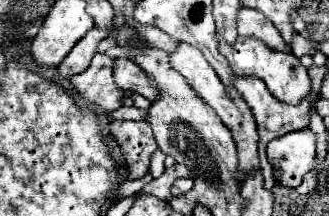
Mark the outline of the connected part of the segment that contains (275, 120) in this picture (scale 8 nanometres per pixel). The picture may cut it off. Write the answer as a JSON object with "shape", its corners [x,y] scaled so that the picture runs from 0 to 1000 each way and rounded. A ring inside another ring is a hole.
{"shape":[[[720,356],[714,366],[714,412],[739,440],[745,477],[763,495],[769,532],[775,532],[775,560],[781,560],[781,588],[787,588],[787,731],[793,759],[793,792],[799,801],[802,856],[809,875],[824,880],[836,856],[830,824],[830,782],[812,745],[812,708],[805,708],[805,681],[824,644],[836,634],[860,634],[884,606],[903,606],[903,597],[927,597],[939,579],[939,495],[945,495],[945,458],[951,449],[933,449],[921,458],[909,486],[872,486],[872,477],[854,477],[848,458],[836,458],[818,412],[805,403],[805,384],[781,356]]]}

